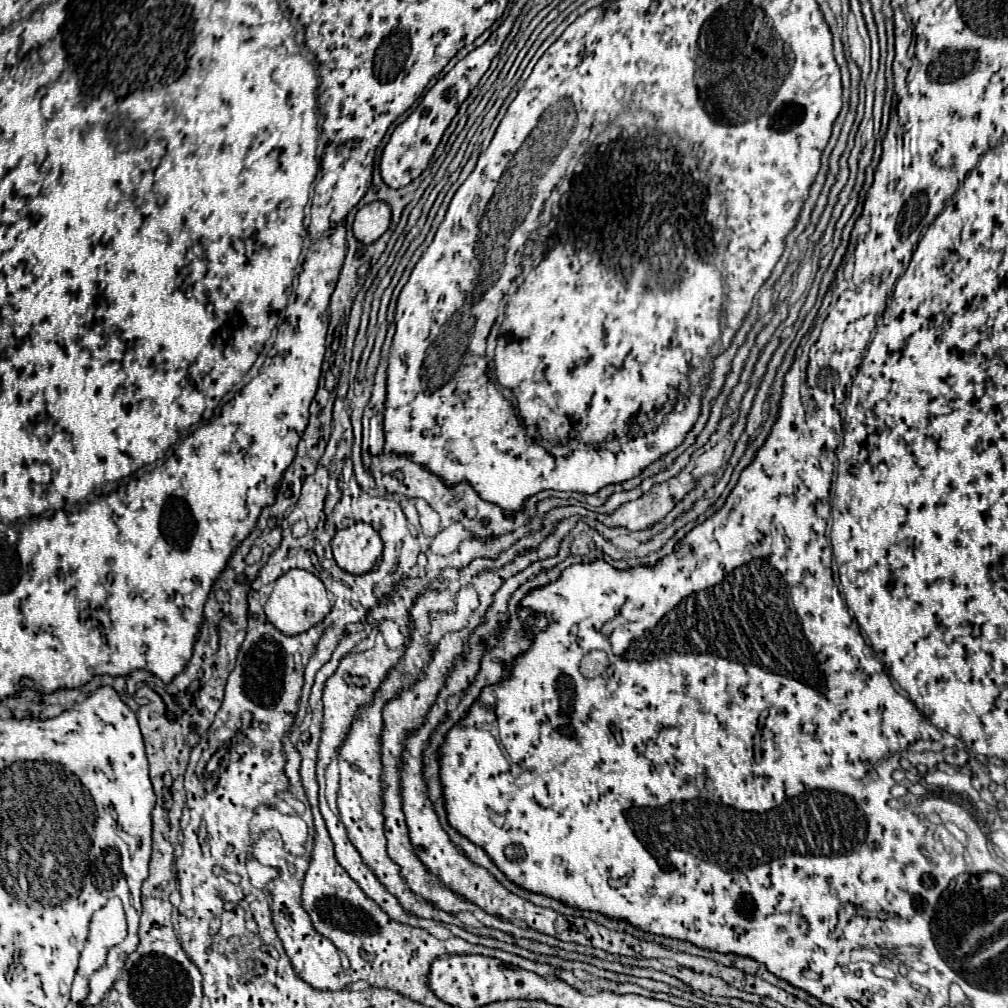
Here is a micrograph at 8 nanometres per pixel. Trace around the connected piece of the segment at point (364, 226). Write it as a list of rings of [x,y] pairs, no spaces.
[[[372,201],[370,205],[364,205],[362,209],[358,209],[352,231],[360,243],[370,245],[388,227],[390,227],[390,205],[386,201]]]

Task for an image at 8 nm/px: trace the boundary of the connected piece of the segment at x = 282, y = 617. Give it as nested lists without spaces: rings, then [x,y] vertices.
[[[288,569],[286,573],[282,573],[274,581],[272,593],[264,605],[268,621],[286,635],[298,635],[300,631],[306,631],[308,627],[322,621],[328,611],[330,611],[330,601],[324,583],[314,573],[304,569]]]

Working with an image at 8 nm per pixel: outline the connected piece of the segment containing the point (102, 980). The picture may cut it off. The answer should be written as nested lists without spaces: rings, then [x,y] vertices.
[[[120,945],[112,947],[110,953],[108,953],[108,957],[116,959],[116,965],[112,965],[112,967],[108,967],[108,969],[100,969],[100,971],[96,971],[96,973],[92,975],[92,979],[90,979],[90,995],[86,997],[86,1003],[90,1003],[90,1005],[100,1003],[102,997],[104,997],[104,993],[112,987],[114,977],[118,977],[118,973],[122,971],[124,961],[126,961],[126,955],[128,955],[128,953],[124,953],[124,959],[122,959],[120,953],[122,953]]]

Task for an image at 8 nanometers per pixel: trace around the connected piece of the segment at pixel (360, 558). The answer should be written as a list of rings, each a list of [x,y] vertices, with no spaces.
[[[352,523],[350,527],[336,529],[332,537],[332,553],[344,571],[360,575],[372,569],[372,563],[380,557],[382,539],[368,523]]]

